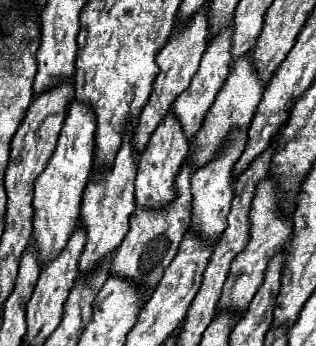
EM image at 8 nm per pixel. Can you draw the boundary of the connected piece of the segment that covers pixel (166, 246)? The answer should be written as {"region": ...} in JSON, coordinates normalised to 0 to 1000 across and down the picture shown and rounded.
{"region":[[[585,465],[579,483],[560,500],[560,517],[554,517],[554,558],[560,564],[535,592],[516,592],[503,604],[434,598],[415,616],[408,668],[402,668],[389,702],[377,708],[370,737],[351,760],[351,789],[358,795],[389,795],[389,801],[440,818],[440,829],[465,841],[465,858],[484,847],[484,835],[509,812],[516,783],[535,772],[535,754],[554,743],[554,731],[566,720],[566,702],[573,702],[579,679],[592,673],[592,662],[604,650],[604,581],[611,581],[604,506],[611,506],[611,488]]]}

